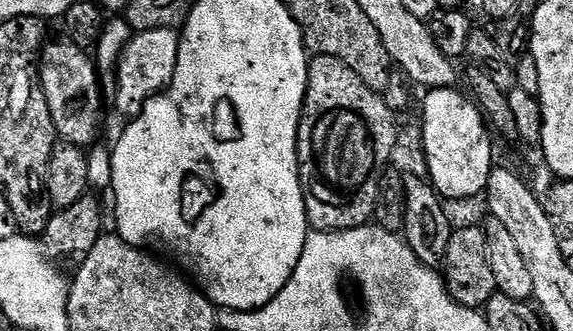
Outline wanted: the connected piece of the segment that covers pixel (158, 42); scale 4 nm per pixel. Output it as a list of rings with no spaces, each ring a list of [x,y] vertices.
[[[153,29],[131,36],[122,58],[118,60],[116,88],[113,90],[114,101],[126,119],[137,117],[149,97],[159,96],[169,90],[176,71],[179,40],[179,34],[173,29]]]

